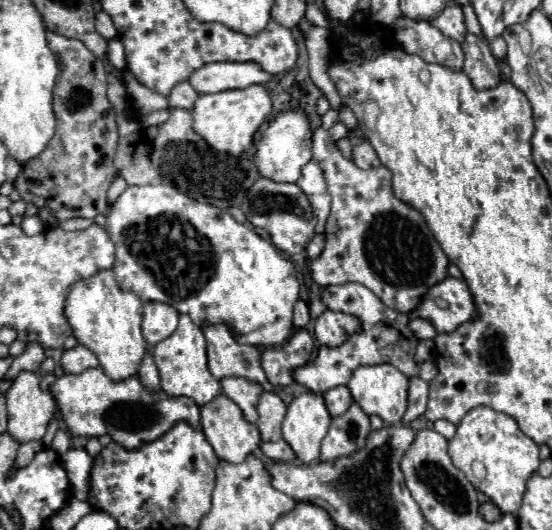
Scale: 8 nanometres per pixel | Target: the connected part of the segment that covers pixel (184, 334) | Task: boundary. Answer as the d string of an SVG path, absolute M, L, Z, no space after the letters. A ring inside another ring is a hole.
M180 315L180 323L178 323L176 331L152 349L152 357L154 357L154 363L158 367L160 381L162 381L160 387L162 387L164 393L176 395L176 397L178 395L190 397L200 407L210 403L216 395L222 393L220 381L216 381L212 377L212 373L208 371L208 365L206 365L206 339L204 339L204 333L198 325L192 323L192 319L188 315Z

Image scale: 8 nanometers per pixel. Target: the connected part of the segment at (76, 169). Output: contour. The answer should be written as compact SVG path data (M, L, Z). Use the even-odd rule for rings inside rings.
M46 31L46 39L60 65L54 89L56 135L40 159L22 167L14 187L24 201L36 207L48 207L60 221L72 217L94 219L106 211L106 191L118 175L114 167L118 125L116 111L106 97L106 69L82 41L68 39L54 31Z

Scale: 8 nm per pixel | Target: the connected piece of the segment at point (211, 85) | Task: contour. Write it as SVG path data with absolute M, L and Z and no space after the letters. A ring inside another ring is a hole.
M208 63L204 67L200 67L200 71L194 71L190 75L190 85L198 91L198 93L218 93L218 91L226 91L226 89L246 89L254 83L268 83L272 81L274 75L268 75L258 63Z

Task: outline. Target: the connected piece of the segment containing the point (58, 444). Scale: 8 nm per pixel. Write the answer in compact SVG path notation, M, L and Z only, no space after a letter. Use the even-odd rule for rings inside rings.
M60 427L60 429L56 431L54 441L52 441L52 449L54 449L58 455L64 455L64 451L70 449L70 433L68 433L64 427Z

